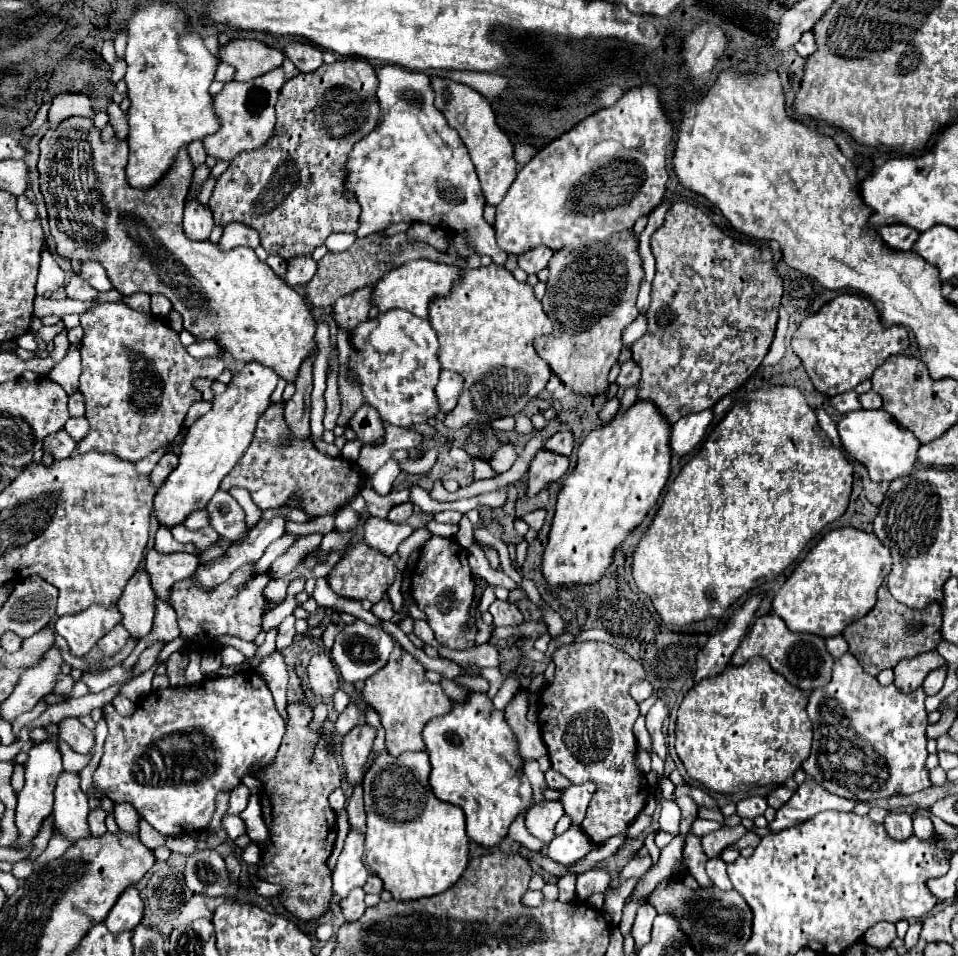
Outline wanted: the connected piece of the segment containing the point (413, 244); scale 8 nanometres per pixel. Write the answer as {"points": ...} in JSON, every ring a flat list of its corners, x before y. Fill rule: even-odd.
{"points":[[405,232,395,234,391,238,387,238,385,234,371,234,367,238,357,238,355,244,345,250,345,252,327,252,319,262,317,262,317,272,313,276,313,280,305,286,307,292,307,300,313,306,319,308,327,308,333,306,335,300,339,296,351,294,367,284,375,284,379,278,383,278,387,272,403,266,405,262,411,260,419,260,419,258,429,258,429,260,439,260,439,262,451,262,451,264,467,264,463,258,459,256,449,256,443,252,437,252,433,246,421,242,421,240,409,240]]}

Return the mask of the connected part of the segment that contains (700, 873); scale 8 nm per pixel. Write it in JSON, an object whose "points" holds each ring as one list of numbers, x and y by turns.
{"points":[[693,834,687,836,687,846,685,846,685,866,687,870,695,876,695,880,699,880,699,886,701,888,711,888,711,880,705,872,705,864,707,864,707,854,701,846,701,840]]}

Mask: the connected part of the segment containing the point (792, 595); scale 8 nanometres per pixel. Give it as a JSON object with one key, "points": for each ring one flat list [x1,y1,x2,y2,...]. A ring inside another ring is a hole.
{"points":[[857,528,827,532,793,570,773,600,773,610,791,628,823,638,839,636,851,622,863,618,877,602,877,588,891,572,891,554,875,534]]}

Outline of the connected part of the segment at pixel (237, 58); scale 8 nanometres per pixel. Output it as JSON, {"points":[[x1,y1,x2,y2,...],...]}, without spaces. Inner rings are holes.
{"points":[[237,38,219,46,219,62,235,68,235,80,247,82,283,64,283,50,271,48,259,40]]}

